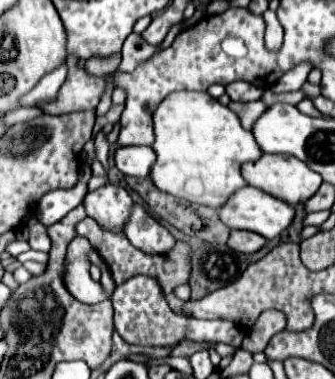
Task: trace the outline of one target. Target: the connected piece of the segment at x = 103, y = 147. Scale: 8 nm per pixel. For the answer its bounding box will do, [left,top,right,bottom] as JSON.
[96,132,110,168]

